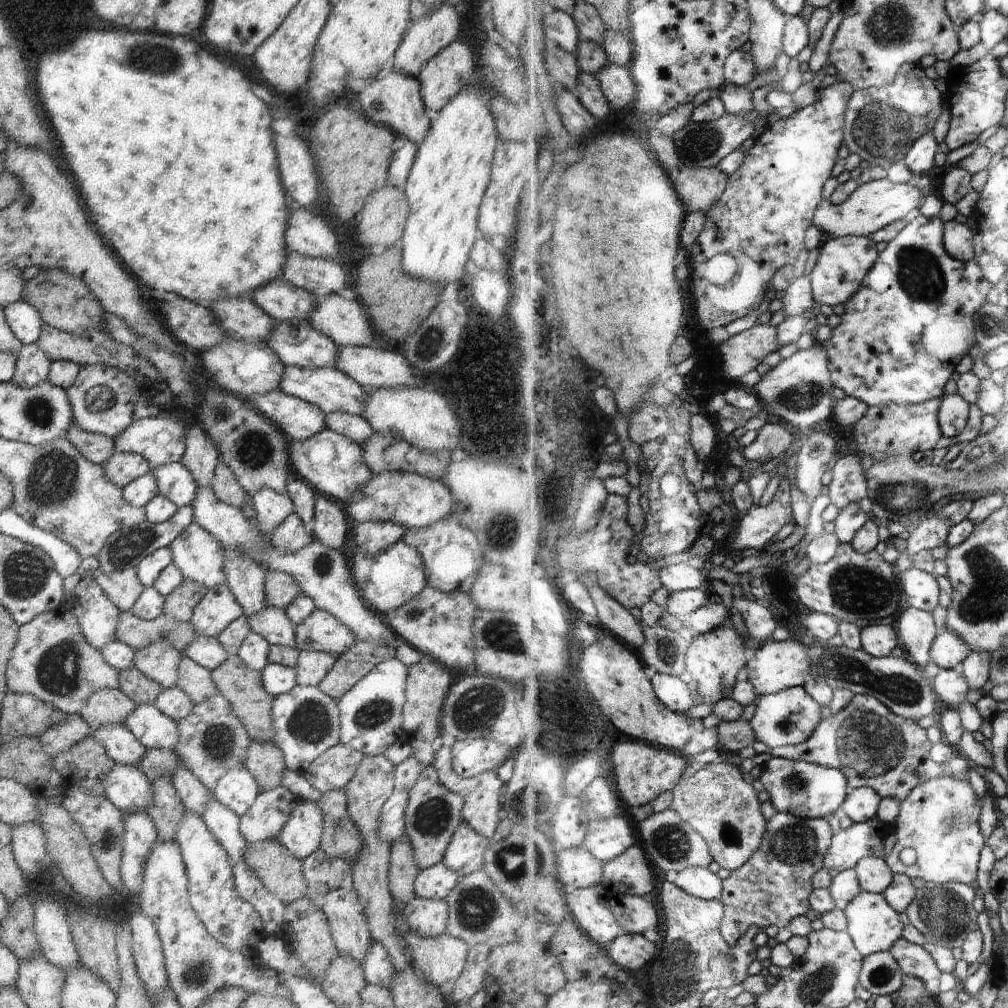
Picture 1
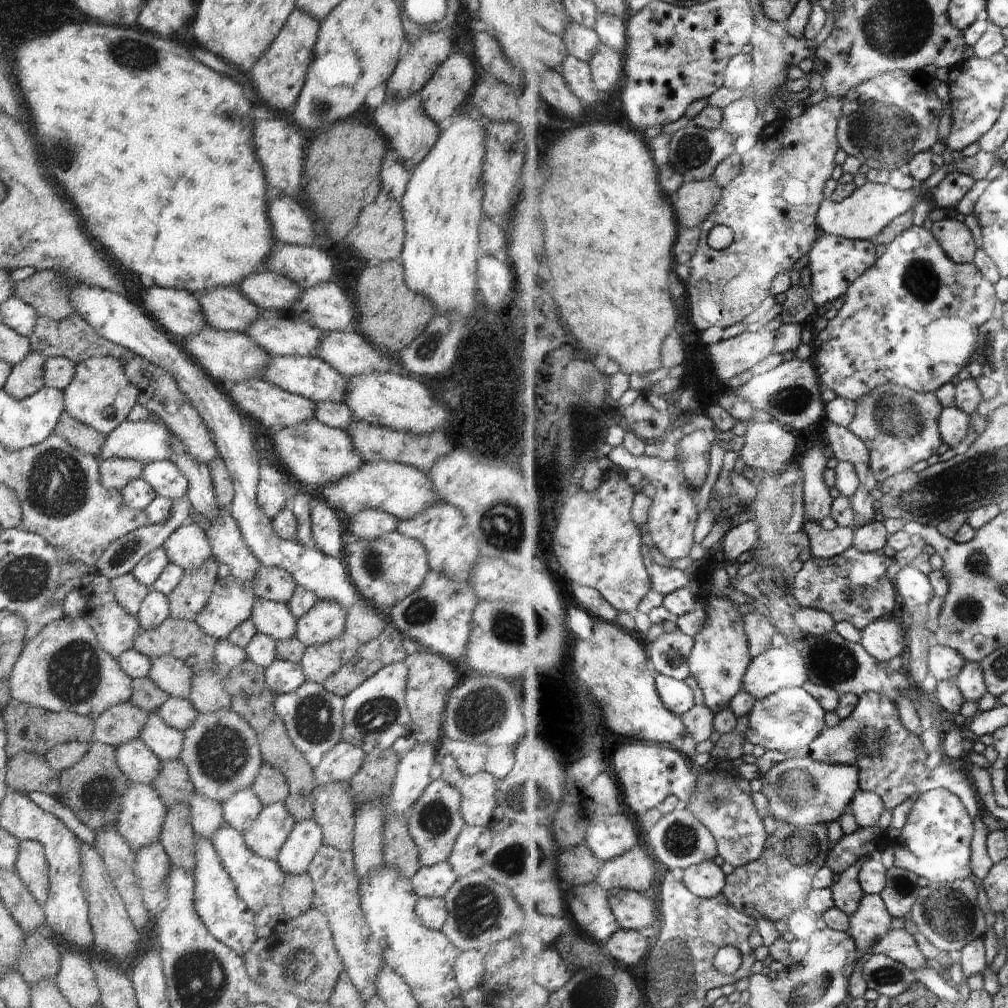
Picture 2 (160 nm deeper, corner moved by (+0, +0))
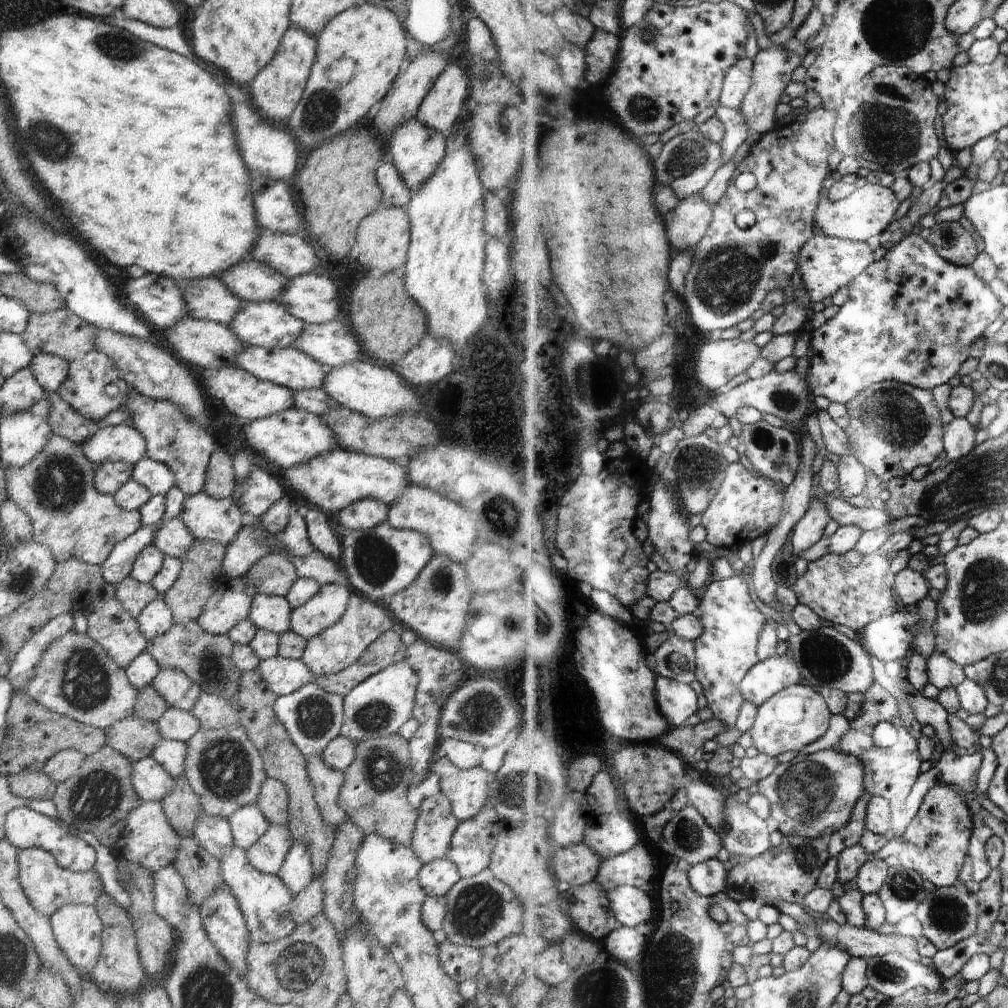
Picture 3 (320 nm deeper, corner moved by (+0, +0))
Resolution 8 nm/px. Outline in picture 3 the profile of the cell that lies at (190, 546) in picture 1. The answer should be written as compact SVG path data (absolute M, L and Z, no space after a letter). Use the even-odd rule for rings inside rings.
M178 518L164 521L156 530L151 544L165 556L179 559L191 549L196 539Z

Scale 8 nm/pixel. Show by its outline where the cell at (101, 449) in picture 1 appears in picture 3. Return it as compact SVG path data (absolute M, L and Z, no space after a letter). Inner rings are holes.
M57 392L46 394L51 407L48 422L52 435L58 435L79 445L85 438L92 436L99 426L76 412Z

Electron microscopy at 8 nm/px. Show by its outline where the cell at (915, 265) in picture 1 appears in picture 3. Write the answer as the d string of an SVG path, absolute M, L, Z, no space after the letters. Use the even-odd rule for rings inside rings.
M914 233L889 250L882 260L872 263L858 282L850 286L850 292L852 296L840 314L816 330L810 369L812 390L818 396L830 396L830 400L844 404L868 390L872 382L884 380L900 380L920 388L940 390L942 384L948 384L960 374L964 362L972 356L972 344L986 334L988 326L992 326L1004 310L998 294L978 276L974 266L968 268L950 262L929 239Z

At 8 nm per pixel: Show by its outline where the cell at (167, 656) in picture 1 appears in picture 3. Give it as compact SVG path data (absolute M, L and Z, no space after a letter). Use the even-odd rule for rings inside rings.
M160 669L151 685L167 702L168 707L183 711L191 711L201 693L199 685L176 669Z

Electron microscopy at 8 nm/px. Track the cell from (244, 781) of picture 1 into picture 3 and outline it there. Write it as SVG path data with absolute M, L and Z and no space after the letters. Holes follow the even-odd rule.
M256 804L240 807L228 819L234 842L247 851L259 838L266 834L270 826Z

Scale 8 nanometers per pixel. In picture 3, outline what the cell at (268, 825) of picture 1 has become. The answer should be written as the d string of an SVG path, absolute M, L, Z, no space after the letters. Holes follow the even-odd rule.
M270 825L266 834L247 851L248 862L262 874L277 876L294 844L286 826Z

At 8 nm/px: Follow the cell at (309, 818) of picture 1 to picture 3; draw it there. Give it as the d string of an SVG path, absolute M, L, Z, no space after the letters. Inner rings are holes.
M293 844L277 874L293 898L315 878L310 853L304 845Z

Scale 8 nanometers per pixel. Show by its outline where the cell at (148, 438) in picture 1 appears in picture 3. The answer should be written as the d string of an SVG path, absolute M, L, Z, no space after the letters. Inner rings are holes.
M130 423L99 428L79 445L95 467L115 462L135 465L147 453L144 437Z

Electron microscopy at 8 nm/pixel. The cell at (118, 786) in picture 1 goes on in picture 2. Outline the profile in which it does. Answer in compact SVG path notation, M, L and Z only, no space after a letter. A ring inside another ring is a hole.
M129 782L121 798L116 828L134 851L159 841L167 808L152 786Z

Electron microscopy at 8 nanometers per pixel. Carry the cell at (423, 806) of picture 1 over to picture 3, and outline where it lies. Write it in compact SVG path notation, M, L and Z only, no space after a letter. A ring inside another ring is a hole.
M444 793L423 800L410 846L423 864L447 856L459 822Z

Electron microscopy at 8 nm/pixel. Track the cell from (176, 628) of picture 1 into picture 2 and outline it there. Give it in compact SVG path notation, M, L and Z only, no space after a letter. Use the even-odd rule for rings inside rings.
M170 616L155 629L144 630L140 628L137 637L134 639L133 648L140 654L146 655L150 660L164 655L173 656L185 662L186 666L193 670L194 675L199 675L204 671L218 672L217 664L213 659L218 641L219 639L207 635L196 621L175 619Z

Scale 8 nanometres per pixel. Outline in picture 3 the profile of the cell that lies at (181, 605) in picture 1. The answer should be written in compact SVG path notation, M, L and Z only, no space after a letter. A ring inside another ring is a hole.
M196 540L191 549L179 558L182 570L172 588L163 594L163 601L172 611L174 625L196 621L200 616L208 598L225 579L221 570L226 549L227 547L223 544L211 540Z

